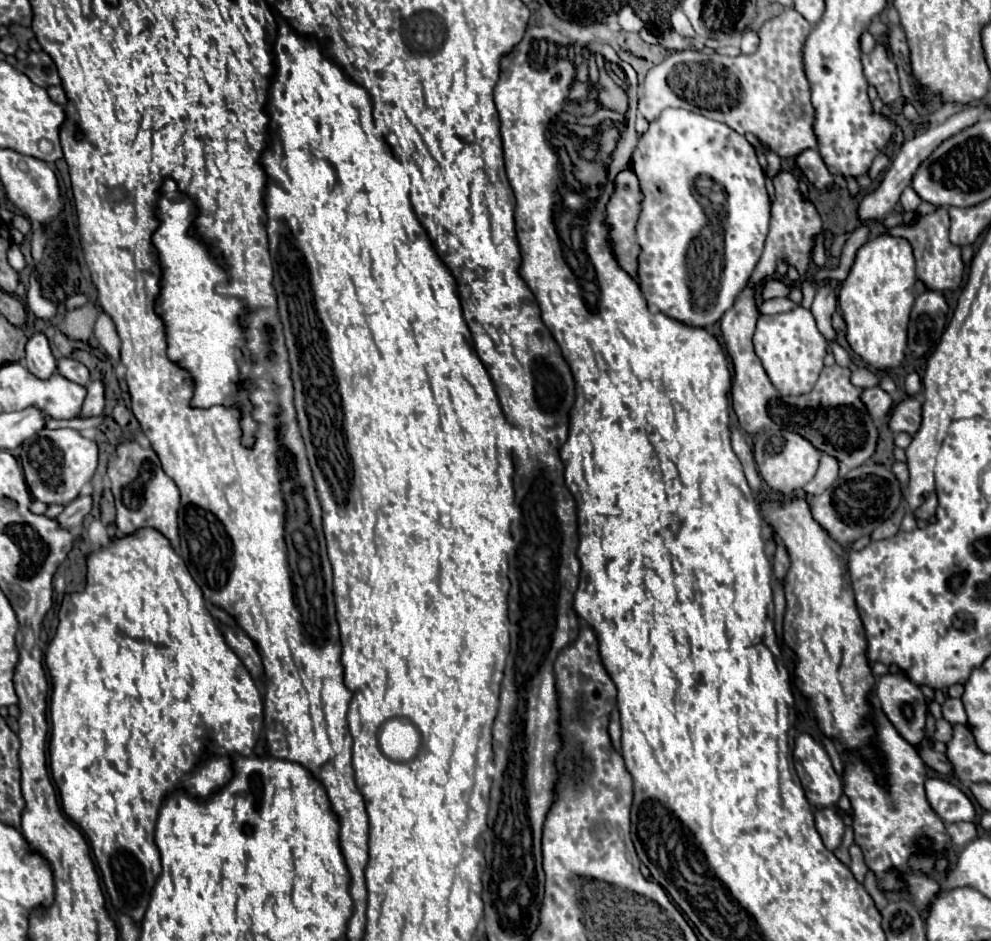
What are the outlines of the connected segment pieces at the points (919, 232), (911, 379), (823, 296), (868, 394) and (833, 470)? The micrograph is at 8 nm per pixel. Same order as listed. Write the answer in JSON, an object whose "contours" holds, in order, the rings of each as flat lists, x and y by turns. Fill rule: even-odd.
{"contours":[[[935,207,929,215,917,215,917,219,909,225,897,225,891,229,885,229,887,235,903,237,911,243,913,255,917,261,917,279,925,283,927,289,945,291,945,289,957,289,963,281,963,259,961,259,961,247,949,241,949,213,945,207]],[[916,372,910,373,905,379,905,390,909,396,913,396,922,388,922,380]],[[821,285,815,293,813,305,811,305,811,313,817,321,819,331,827,337,827,339,835,339,835,331,831,327,831,315,837,309,837,295,833,291,831,285]],[[881,387,865,389,861,393,861,401,865,403,865,407,873,419,885,419,891,411,891,405,893,405,893,399]],[[823,455,813,481,809,481,803,489,807,495,821,495,837,479,837,475,839,475,837,459,833,459,833,455]]]}

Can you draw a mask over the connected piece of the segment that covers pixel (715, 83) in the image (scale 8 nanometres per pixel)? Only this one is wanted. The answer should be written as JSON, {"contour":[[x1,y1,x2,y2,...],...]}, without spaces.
{"contour":[[787,9,769,19,759,29,759,47,753,55,707,55,695,49,671,53,663,63,655,65,643,83,639,97,639,113,653,123,665,109,683,107,709,119,727,123,737,133,749,133,761,139,783,159,793,159,805,149,817,149,817,133,813,131,813,103,809,99,809,81,803,65,803,47,811,25,795,11]]}

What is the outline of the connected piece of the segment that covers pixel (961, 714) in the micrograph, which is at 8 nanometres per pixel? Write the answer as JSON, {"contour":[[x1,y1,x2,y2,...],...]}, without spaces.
{"contour":[[947,699,943,703,943,717,953,725,953,723,967,723,967,715,963,709,961,699]]}

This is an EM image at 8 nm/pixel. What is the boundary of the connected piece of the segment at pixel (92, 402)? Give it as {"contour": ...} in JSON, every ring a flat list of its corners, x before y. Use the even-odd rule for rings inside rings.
{"contour":[[103,379,91,381,87,385,87,397,85,397,83,411,81,411,83,417,101,415,103,413,103,409,105,409,105,391,107,391,107,385,105,385]]}

